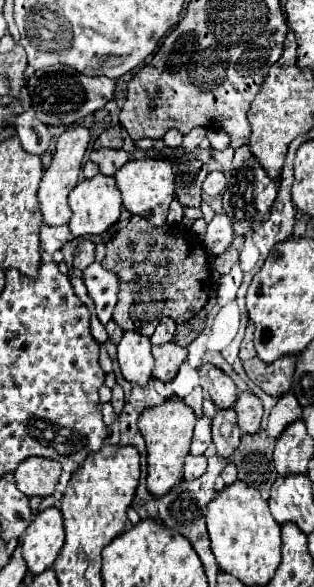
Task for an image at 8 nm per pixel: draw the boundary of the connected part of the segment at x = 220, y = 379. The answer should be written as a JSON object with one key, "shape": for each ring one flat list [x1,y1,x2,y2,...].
{"shape":[[205,364,199,370,199,386,209,394,217,408,231,408,237,400,237,386,219,368]]}

